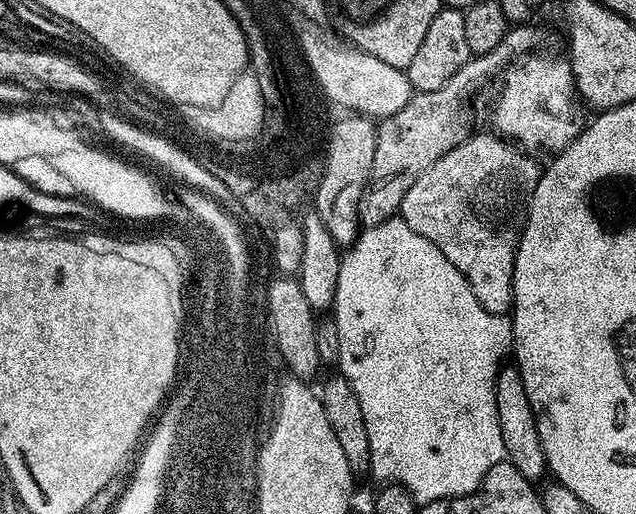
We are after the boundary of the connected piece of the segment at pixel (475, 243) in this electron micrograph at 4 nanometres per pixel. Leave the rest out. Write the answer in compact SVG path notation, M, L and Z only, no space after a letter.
M490 131L478 132L449 150L449 154L437 158L437 162L433 162L433 166L429 166L429 170L425 170L421 178L413 182L413 186L409 186L398 215L406 224L413 226L421 238L429 238L429 242L433 242L433 246L437 246L437 250L441 250L441 254L445 254L445 258L449 258L449 262L461 270L473 294L477 294L477 302L481 302L489 314L507 316L515 303L515 251L521 239L521 225L525 220L527 205L539 181L541 168L535 165L534 155L528 154L510 139Z

